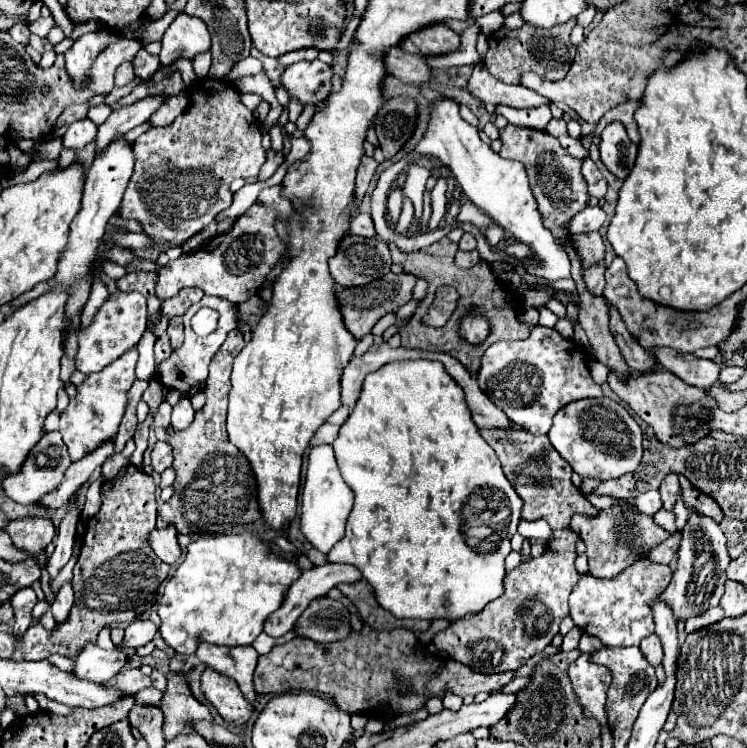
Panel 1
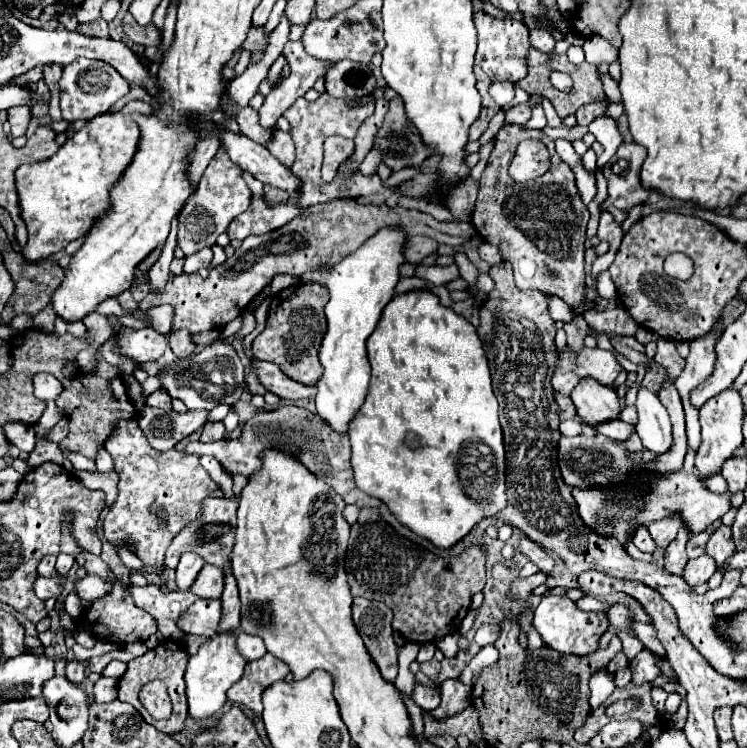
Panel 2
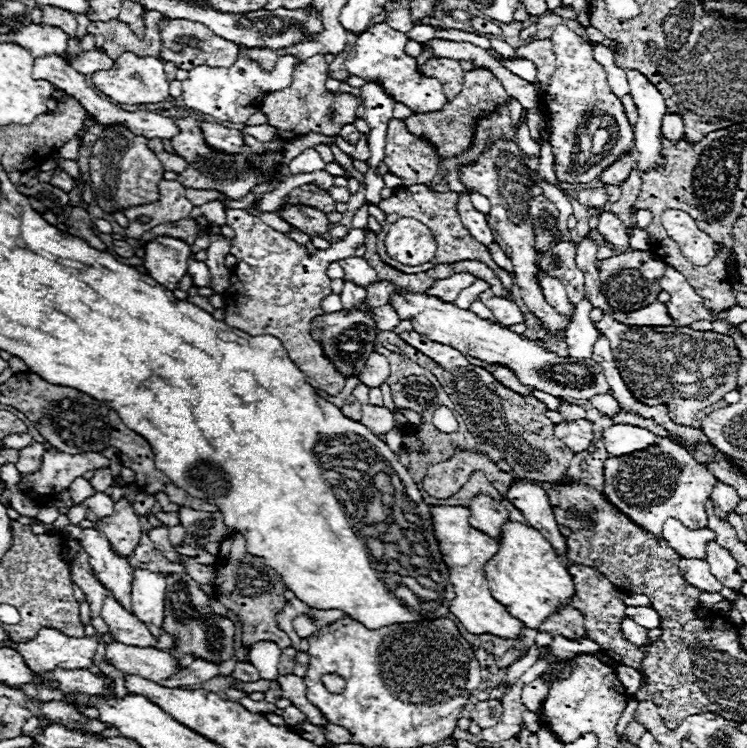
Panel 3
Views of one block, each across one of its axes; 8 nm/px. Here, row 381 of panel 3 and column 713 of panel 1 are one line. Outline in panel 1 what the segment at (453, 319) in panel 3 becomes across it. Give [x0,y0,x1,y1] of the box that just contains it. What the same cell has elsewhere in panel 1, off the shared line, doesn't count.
[662,510,730,620]

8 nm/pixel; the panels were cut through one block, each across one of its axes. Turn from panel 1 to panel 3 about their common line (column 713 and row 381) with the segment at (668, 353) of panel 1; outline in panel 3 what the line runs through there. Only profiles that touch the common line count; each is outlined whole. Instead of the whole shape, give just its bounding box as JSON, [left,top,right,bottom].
[360,354,390,388]

